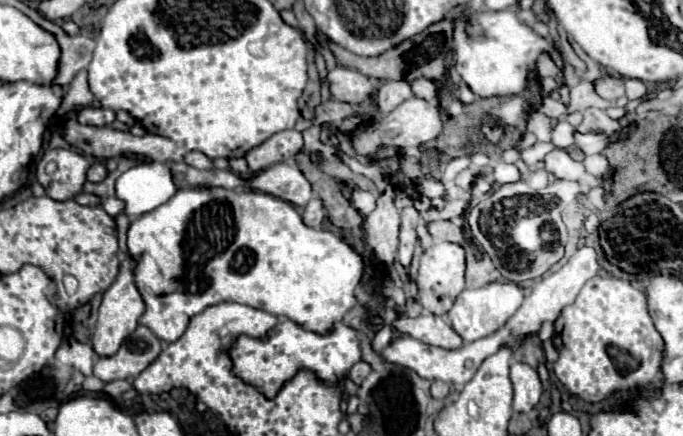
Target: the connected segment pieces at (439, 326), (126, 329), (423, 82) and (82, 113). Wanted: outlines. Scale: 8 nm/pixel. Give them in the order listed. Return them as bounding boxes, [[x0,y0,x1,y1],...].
[[394,315,464,349],[92,255,146,355],[412,77,438,101],[76,107,114,125]]

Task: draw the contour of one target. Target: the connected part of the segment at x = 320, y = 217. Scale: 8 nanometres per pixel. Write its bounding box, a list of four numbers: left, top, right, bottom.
[302,199,326,227]

